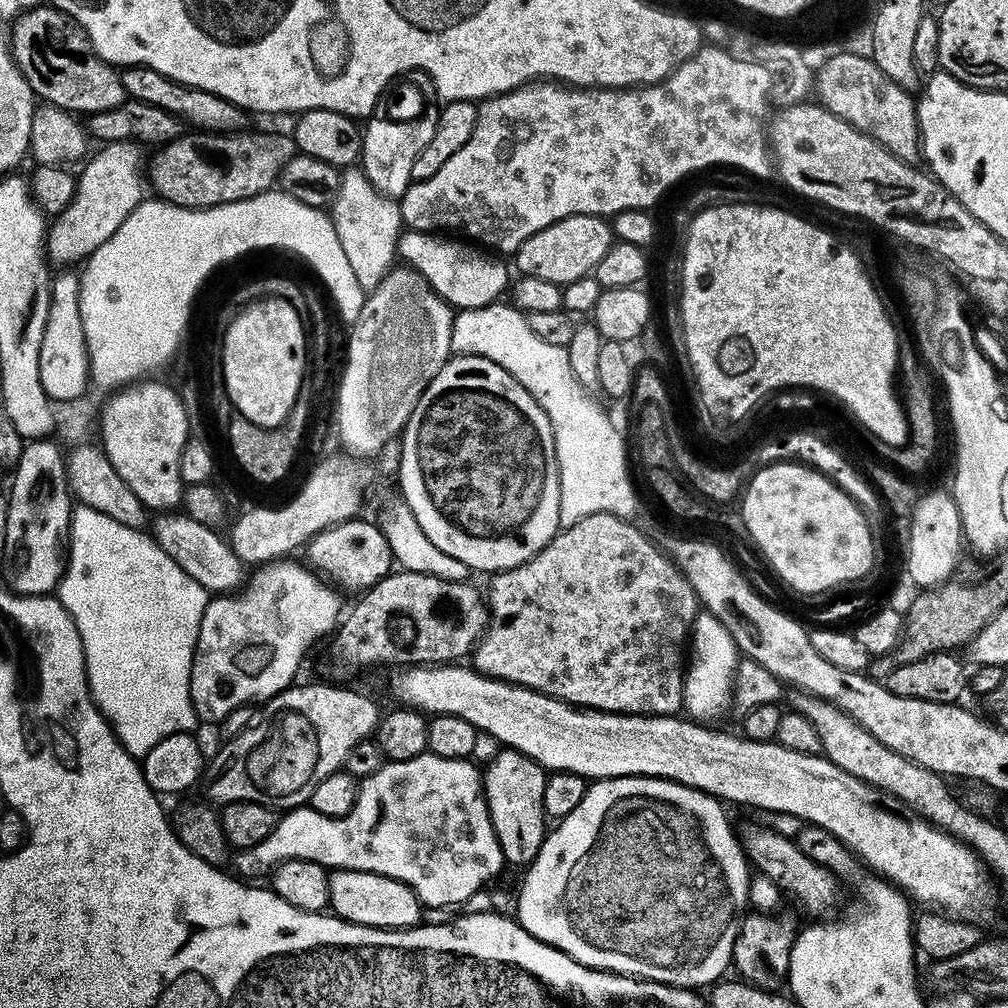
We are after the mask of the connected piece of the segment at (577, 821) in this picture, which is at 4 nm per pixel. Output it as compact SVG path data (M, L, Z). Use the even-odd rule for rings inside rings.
M619 776L613 780L597 780L593 781L583 795L582 801L570 812L568 816L564 816L559 823L555 825L556 829L549 831L545 835L542 846L538 850L538 854L534 858L534 862L529 864L523 873L524 885L520 888L520 901L516 904L515 919L520 921L521 926L534 938L538 938L542 943L554 946L558 950L562 950L567 956L572 956L580 964L585 964L587 968L599 968L616 973L617 976L639 976L641 980L653 980L659 984L669 984L675 988L691 988L693 990L703 989L703 984L712 986L717 983L725 975L724 971L729 971L732 964L732 952L734 942L737 940L737 934L740 932L741 922L747 915L749 909L748 902L748 882L750 879L750 861L744 855L744 850L740 846L737 833L734 828L728 825L728 820L724 817L721 801L715 796L709 796L707 792L700 792L697 788L688 788L685 784L676 784L672 780L664 780L655 776Z

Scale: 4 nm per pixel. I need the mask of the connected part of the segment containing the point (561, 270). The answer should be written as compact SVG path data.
M567 216L546 230L534 234L514 253L517 273L520 276L542 278L565 286L589 275L604 260L604 255L614 247L611 223L604 218Z

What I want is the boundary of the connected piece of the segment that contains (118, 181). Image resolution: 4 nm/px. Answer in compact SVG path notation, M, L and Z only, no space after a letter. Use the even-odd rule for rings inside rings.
M127 140L104 144L96 157L76 176L76 193L68 206L51 221L46 232L46 252L53 261L72 266L75 260L91 256L102 242L106 242L122 222L146 199L146 160L140 157L141 145Z

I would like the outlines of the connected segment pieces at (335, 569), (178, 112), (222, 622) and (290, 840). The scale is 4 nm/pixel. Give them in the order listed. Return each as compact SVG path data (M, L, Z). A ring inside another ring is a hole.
M360 519L342 521L340 524L333 524L331 527L317 532L308 541L306 553L308 552L309 560L307 563L313 569L323 573L333 585L341 584L344 588L367 590L373 588L383 576L387 576L393 571L394 559L381 525L376 522L371 524L368 520Z
M130 66L121 71L120 81L125 95L129 99L144 101L148 105L158 106L168 113L183 120L187 125L192 125L196 130L214 134L234 134L243 131L248 118L247 111L230 103L221 96L201 88L192 88L187 84L179 84L176 80L168 79L157 71L143 66Z
M281 558L259 565L253 571L256 573L247 577L242 590L209 599L196 639L192 671L186 676L186 696L192 702L192 712L195 715L200 715L204 720L211 716L223 718L236 708L251 705L252 699L267 702L272 697L279 696L284 689L293 687L295 680L292 679L295 678L304 655L311 650L312 643L320 639L323 641L337 627L336 596L331 592L333 589L315 571L301 564L295 564L292 558Z
M430 751L409 760L388 760L377 772L359 781L360 789L350 814L335 820L318 814L318 810L310 806L285 811L277 819L276 829L265 840L237 855L240 857L236 860L235 871L249 878L258 875L260 868L272 870L288 860L309 860L329 870L362 870L394 878L410 886L421 905L427 907L463 905L464 900L483 889L487 880L498 875L500 867L506 864L488 817L488 806L478 787L478 768L476 772L472 763L471 759L442 758Z

